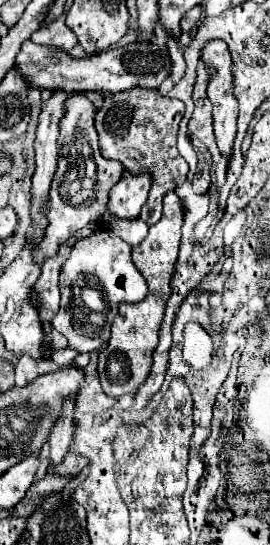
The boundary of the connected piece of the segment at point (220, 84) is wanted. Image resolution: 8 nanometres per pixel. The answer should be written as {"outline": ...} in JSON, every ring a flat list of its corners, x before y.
{"outline":[[209,41,203,51,201,51,201,59,207,67,209,73,209,85,207,85,207,97,213,103,213,127,215,127,215,137,217,137,217,145,219,151,225,157,231,157,233,151,233,139,235,139,235,131,237,131,237,113,239,113,239,105,237,99,233,95,233,73,231,73,231,55,229,55,229,47,223,41]]}

